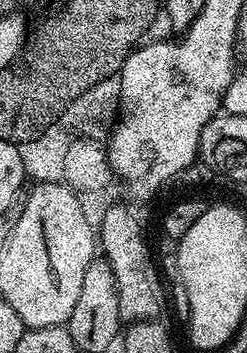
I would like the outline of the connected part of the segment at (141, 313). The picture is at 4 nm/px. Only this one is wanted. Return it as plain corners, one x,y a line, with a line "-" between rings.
123,204
105,209
103,221
97,224
97,244
109,262
113,278
117,282
120,321
156,319
163,308
163,280
155,269
151,248
143,237
143,228
139,225
138,218

